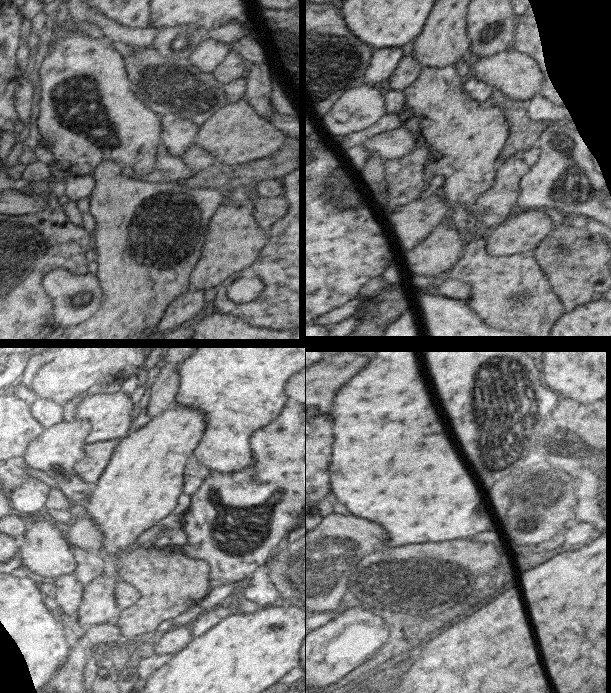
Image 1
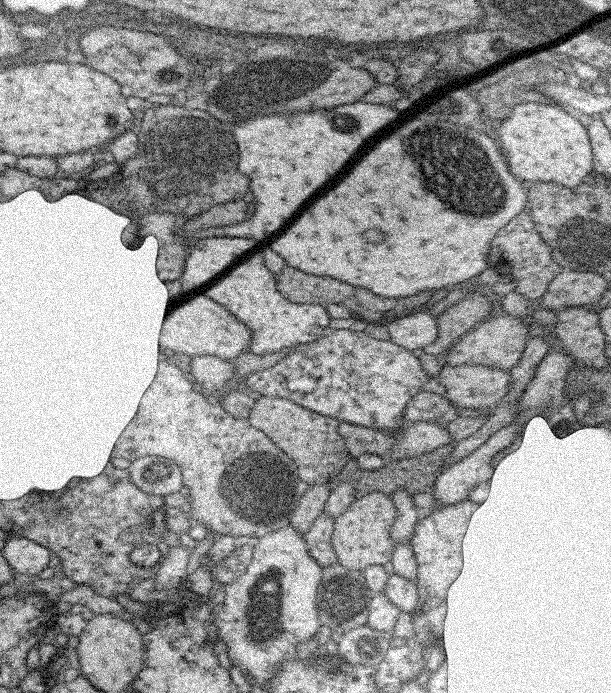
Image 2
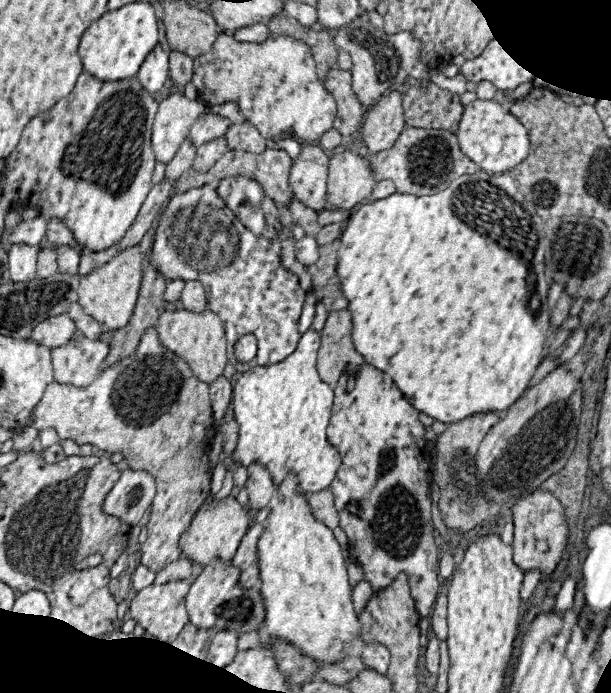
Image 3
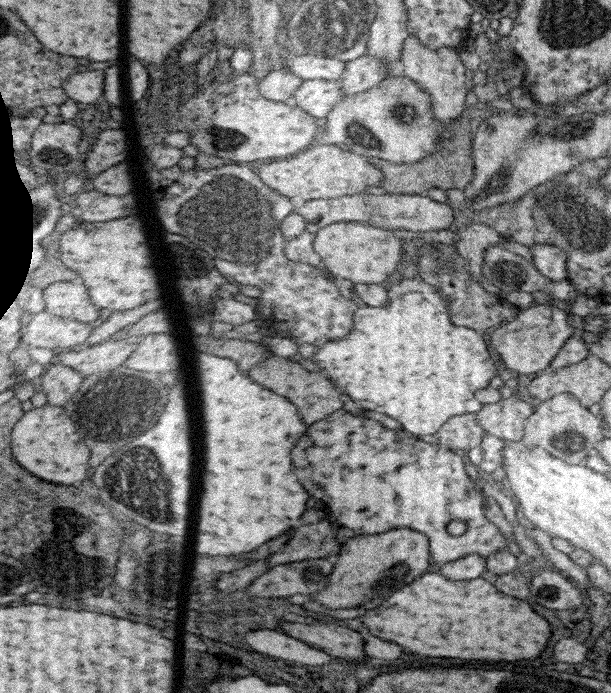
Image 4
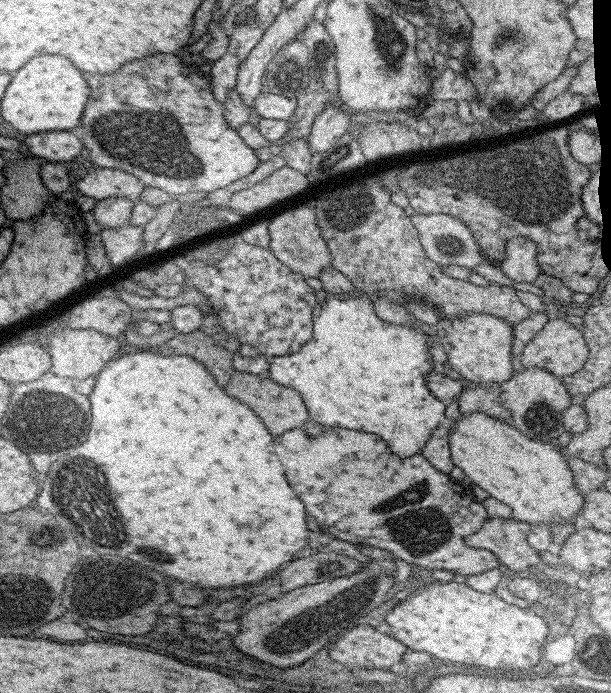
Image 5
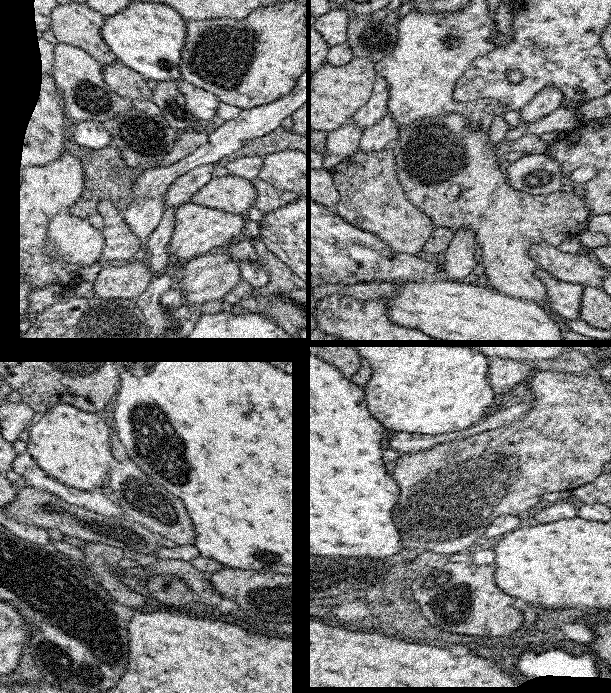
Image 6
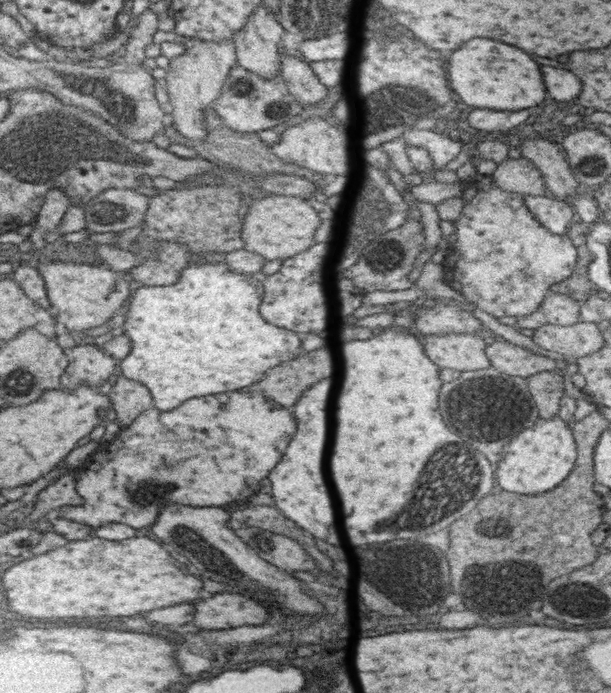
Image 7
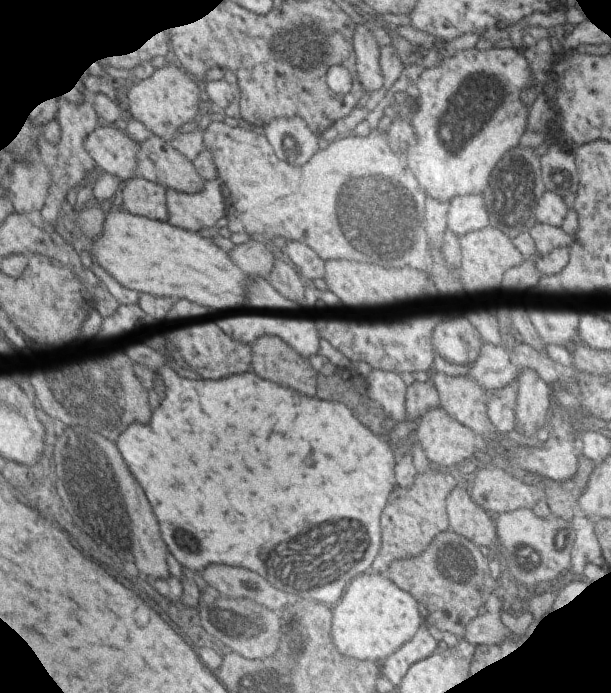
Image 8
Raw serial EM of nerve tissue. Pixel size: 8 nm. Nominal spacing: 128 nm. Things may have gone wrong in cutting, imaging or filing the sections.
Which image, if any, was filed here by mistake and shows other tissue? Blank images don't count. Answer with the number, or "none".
none

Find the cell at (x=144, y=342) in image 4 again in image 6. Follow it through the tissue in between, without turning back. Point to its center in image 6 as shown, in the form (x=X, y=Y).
(x=198, y=229)

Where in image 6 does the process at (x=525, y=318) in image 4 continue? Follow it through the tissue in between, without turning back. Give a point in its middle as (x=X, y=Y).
(x=563, y=297)

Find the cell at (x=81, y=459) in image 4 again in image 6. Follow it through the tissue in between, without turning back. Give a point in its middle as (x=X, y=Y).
(x=69, y=444)

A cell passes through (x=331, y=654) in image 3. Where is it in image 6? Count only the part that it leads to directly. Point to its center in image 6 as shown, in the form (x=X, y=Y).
(x=450, y=311)

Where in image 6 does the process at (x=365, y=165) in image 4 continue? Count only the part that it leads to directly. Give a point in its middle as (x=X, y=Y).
(x=334, y=95)

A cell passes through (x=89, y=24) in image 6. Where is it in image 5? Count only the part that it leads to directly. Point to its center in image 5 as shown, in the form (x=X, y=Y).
(x=23, y=192)

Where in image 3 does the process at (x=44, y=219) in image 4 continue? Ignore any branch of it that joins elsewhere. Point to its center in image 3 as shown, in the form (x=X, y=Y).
(x=336, y=6)

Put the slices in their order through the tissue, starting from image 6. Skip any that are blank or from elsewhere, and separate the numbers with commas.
6, 2, 8, 1, 3, 5, 7, 4

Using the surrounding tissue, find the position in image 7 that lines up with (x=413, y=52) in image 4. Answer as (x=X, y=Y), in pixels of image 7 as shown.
(x=228, y=31)

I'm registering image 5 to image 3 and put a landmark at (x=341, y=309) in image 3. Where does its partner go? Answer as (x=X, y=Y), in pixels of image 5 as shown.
(x=223, y=388)

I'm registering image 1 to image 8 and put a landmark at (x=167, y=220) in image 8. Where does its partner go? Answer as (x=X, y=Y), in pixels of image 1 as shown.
(x=115, y=447)

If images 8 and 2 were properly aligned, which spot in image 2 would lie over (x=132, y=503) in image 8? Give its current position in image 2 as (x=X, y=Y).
(x=288, y=111)

